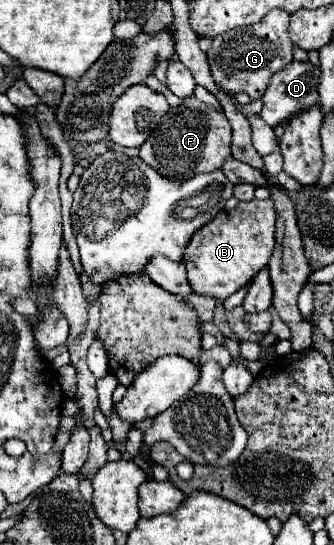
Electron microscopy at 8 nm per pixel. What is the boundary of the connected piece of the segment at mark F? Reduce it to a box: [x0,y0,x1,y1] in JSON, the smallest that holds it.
[141,97,231,181]

